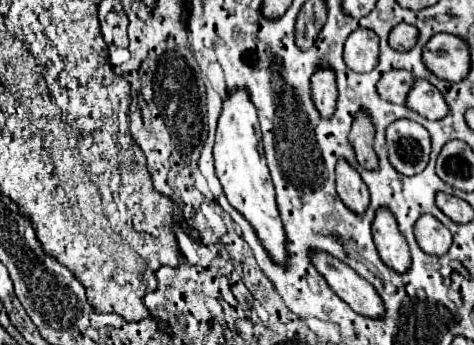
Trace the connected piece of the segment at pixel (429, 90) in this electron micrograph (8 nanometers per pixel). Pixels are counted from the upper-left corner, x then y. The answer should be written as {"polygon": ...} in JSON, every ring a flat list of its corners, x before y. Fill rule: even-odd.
{"polygon":[[416,79,414,87,408,93,406,107,420,113,426,119,442,119,448,115,448,105,442,97,442,93,430,85,426,79]]}

